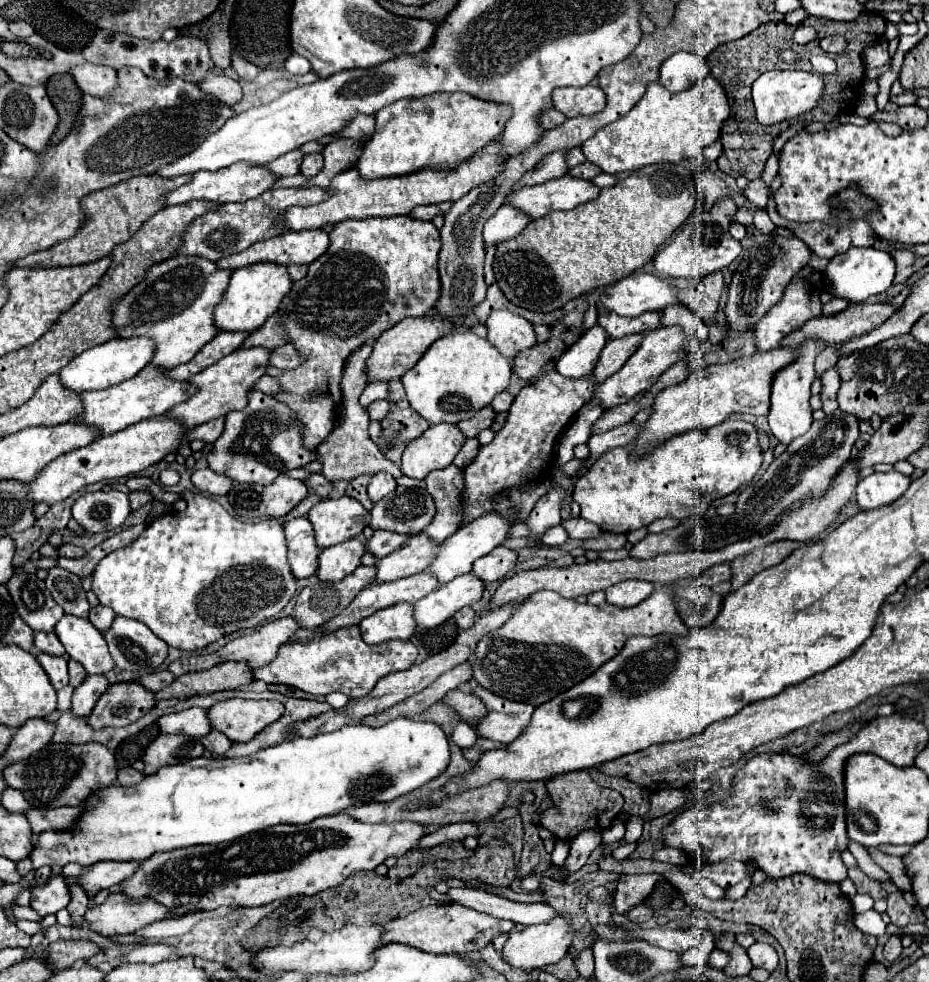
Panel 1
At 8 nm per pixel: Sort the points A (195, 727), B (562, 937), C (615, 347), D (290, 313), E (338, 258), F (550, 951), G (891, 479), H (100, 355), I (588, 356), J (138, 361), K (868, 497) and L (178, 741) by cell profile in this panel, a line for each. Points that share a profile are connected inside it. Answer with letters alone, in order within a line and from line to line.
A
B F
C
D E
G K
H J
I
L

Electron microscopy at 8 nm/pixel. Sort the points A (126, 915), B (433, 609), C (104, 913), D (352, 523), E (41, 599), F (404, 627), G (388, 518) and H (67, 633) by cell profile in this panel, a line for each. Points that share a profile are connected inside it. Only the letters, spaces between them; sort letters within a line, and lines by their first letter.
A C
B
D
E
F
G
H

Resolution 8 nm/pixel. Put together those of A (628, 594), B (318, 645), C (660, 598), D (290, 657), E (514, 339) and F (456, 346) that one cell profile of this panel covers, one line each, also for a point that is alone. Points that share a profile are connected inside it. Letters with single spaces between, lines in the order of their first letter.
A
B D
C
E
F

